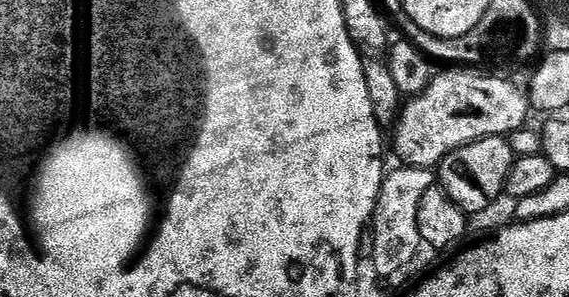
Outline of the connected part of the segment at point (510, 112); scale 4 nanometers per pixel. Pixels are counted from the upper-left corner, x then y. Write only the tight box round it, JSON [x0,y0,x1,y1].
[393,67,531,170]

